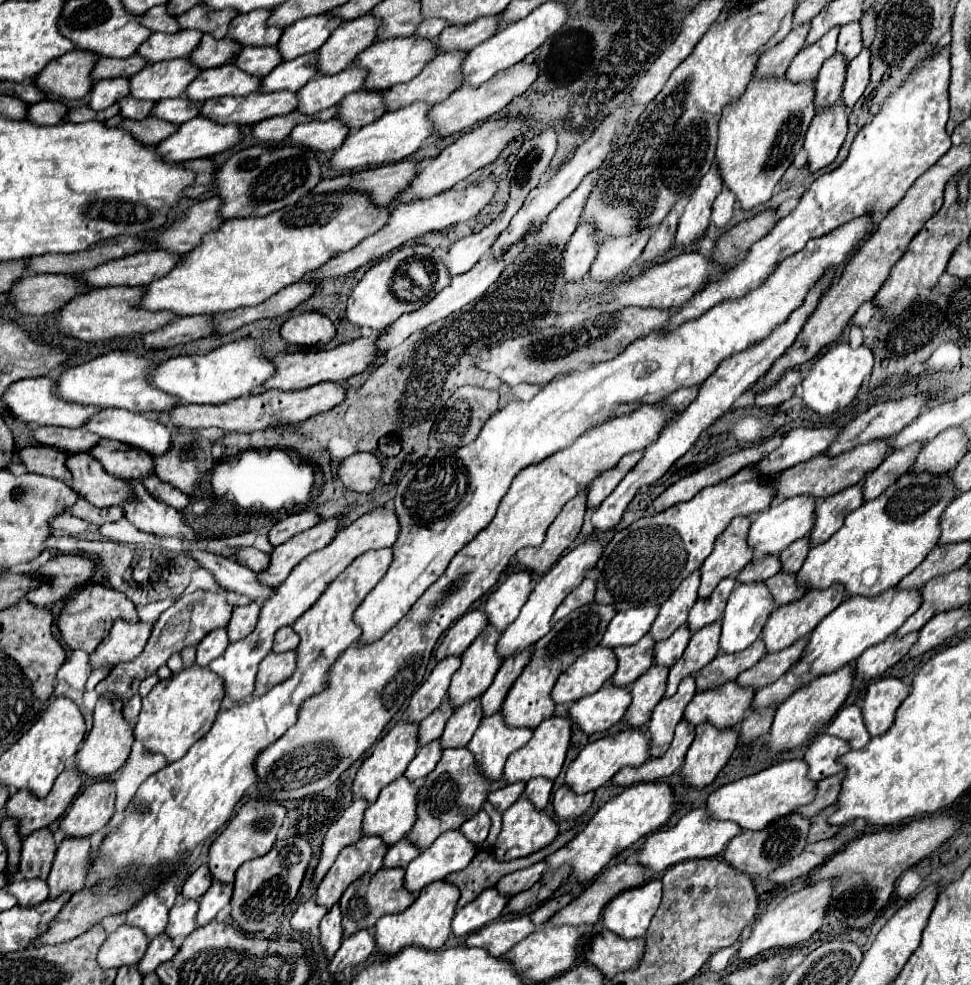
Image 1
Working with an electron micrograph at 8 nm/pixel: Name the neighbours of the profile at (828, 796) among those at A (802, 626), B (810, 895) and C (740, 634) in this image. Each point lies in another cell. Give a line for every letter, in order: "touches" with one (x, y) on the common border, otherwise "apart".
A: apart
B: apart
C: apart

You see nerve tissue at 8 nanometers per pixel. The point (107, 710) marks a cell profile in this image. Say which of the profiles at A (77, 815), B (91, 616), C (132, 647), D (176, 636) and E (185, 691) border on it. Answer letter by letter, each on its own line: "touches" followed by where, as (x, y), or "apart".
A: touches (100, 778)
B: apart
C: apart
D: touches (113, 696)
E: touches (132, 733)

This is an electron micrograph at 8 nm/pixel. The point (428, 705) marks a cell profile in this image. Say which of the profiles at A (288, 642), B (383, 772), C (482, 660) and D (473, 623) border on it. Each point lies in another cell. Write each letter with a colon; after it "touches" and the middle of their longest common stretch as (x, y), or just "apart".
A: apart
B: touches (410, 722)
C: touches (451, 677)
D: touches (449, 656)

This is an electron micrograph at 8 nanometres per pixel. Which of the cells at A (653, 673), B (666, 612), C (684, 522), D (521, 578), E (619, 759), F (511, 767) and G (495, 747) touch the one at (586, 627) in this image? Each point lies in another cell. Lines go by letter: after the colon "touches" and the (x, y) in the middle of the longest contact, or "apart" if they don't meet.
A: apart
B: apart
C: touches (606, 605)
D: apart
E: apart
F: touches (543, 721)
G: touches (512, 726)

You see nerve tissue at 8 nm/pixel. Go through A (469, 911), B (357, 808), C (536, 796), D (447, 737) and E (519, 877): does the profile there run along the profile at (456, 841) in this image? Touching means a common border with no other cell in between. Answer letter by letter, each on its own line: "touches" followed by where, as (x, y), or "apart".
A: apart
B: apart
C: apart
D: apart
E: apart

